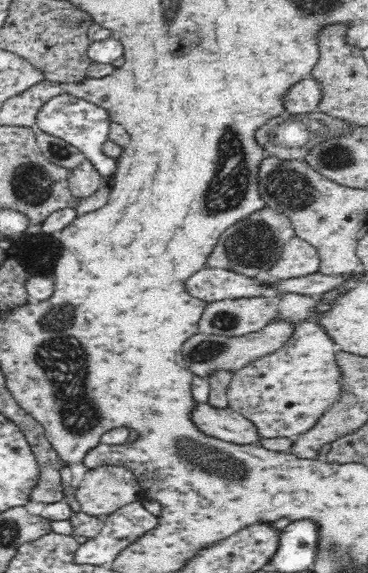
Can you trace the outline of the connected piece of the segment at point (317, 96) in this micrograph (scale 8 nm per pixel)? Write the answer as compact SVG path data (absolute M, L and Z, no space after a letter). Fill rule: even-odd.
M308 76L288 90L288 96L284 98L284 107L286 112L292 115L312 113L315 116L320 110L318 106L322 98L324 96L322 96L320 81Z

